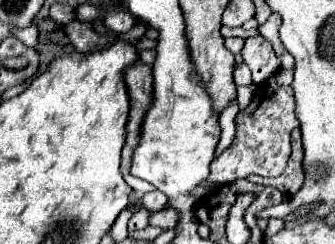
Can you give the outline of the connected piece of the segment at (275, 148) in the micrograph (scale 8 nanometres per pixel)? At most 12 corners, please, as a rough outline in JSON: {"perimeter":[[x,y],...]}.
{"perimeter":[[279,68],[235,118],[211,184],[279,176],[299,126],[293,70]]}

